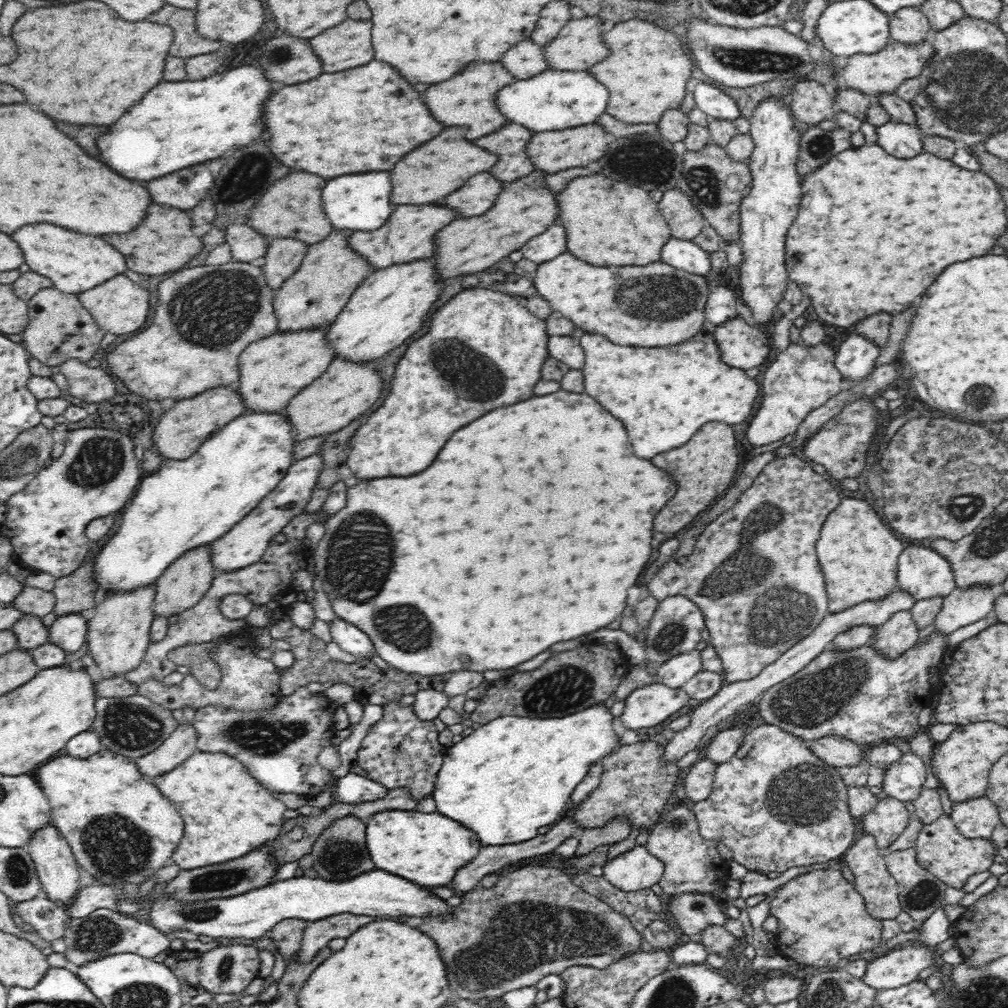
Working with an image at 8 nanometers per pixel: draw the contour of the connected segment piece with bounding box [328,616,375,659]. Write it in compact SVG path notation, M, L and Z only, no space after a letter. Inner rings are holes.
M337 616L328 622L328 627L332 641L336 642L342 650L350 652L360 659L368 659L368 654L374 654L372 641L356 625Z

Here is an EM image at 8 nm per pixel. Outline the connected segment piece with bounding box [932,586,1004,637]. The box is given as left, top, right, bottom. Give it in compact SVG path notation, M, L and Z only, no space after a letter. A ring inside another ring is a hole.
M1002 586L972 590L956 588L943 598L943 606L932 623L934 632L946 637L963 626L978 622L988 616L994 606L994 600L1003 591Z

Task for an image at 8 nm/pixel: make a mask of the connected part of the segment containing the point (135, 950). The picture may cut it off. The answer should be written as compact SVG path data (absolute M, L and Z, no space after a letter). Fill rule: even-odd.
M98 908L88 916L72 918L63 939L66 943L64 957L73 968L82 968L94 960L126 952L153 959L161 952L166 952L171 942L169 936L161 934L144 921L122 915L108 908Z

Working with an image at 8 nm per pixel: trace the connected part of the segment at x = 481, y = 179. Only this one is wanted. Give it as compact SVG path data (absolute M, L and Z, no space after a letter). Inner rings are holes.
M484 171L469 178L458 190L449 194L441 204L455 208L461 216L478 216L494 206L503 191L503 183L492 172Z

